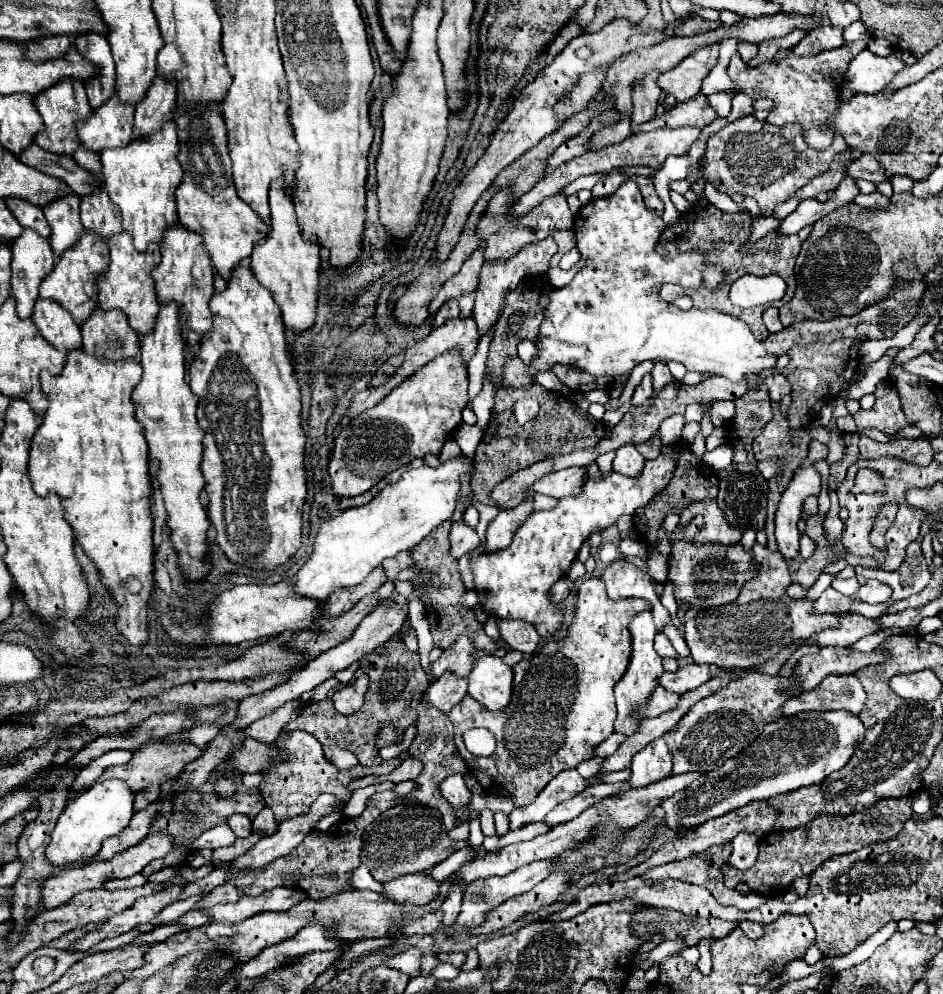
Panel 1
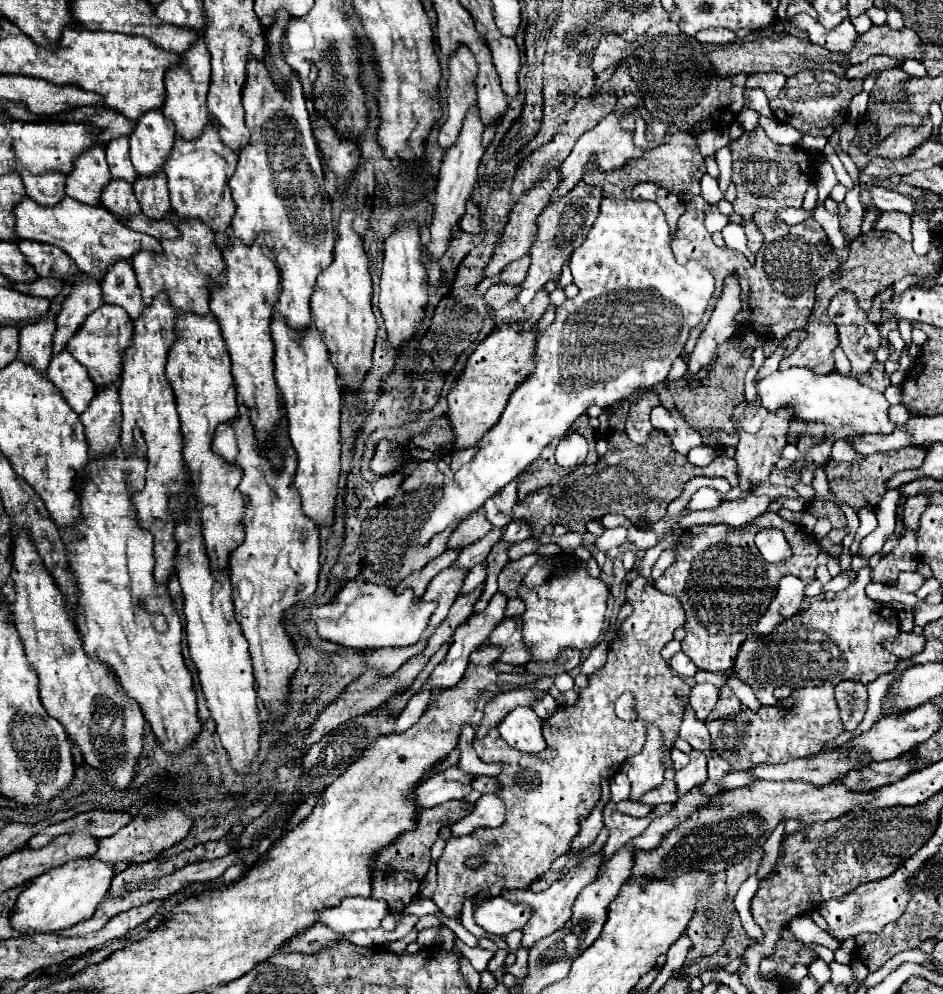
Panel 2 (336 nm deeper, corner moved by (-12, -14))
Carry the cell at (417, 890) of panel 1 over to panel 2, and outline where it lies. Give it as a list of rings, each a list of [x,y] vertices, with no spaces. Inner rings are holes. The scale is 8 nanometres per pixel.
[[[490,898],[474,906],[474,920],[486,932],[496,936],[506,936],[512,930],[520,930],[532,916],[532,908],[528,904],[510,902],[504,898]]]

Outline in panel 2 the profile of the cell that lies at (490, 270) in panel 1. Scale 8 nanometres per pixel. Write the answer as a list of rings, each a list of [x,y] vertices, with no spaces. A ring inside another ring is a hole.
[[[580,182],[564,198],[560,198],[560,200],[546,206],[546,210],[538,218],[536,242],[530,248],[532,264],[530,264],[528,274],[526,274],[526,280],[520,284],[522,286],[522,290],[518,294],[520,304],[528,304],[534,298],[534,294],[540,288],[544,288],[544,284],[548,280],[552,280],[560,274],[562,264],[566,260],[570,260],[570,254],[574,252],[574,248],[580,246],[580,242],[586,240],[586,234],[590,232],[590,228],[592,228],[592,224],[598,216],[600,200],[602,200],[602,190],[598,186],[590,186],[586,182]]]

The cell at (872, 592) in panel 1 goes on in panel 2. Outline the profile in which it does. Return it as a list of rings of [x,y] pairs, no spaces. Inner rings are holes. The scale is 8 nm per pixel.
[[[908,572],[908,574],[900,574],[898,582],[896,582],[896,588],[904,590],[904,592],[916,592],[920,586],[924,584],[924,578],[918,574],[918,572]]]

